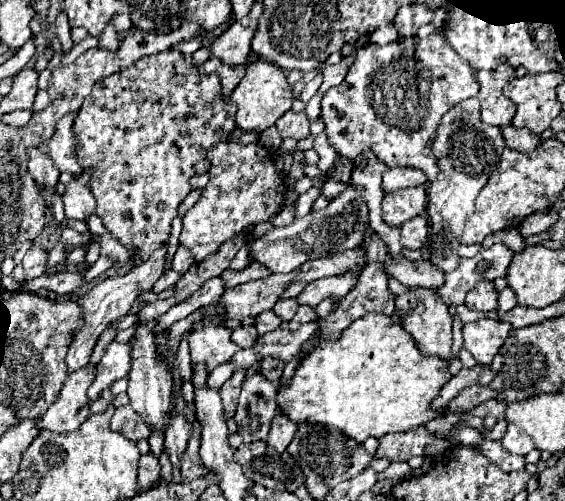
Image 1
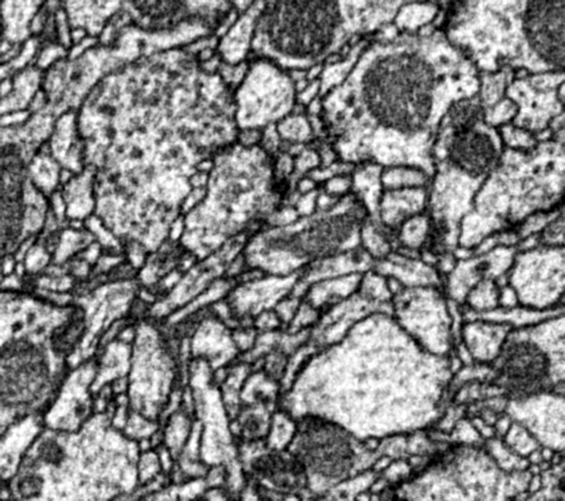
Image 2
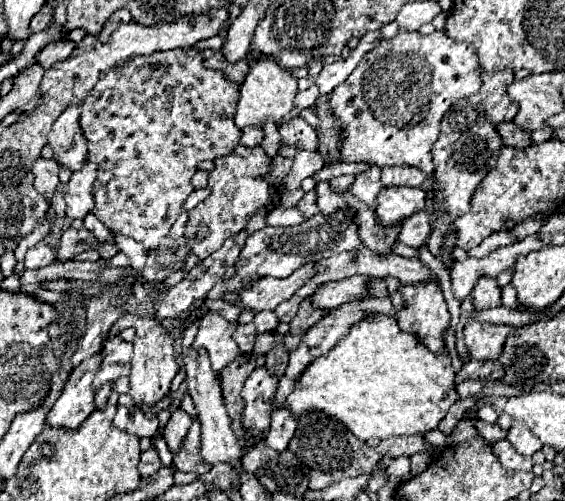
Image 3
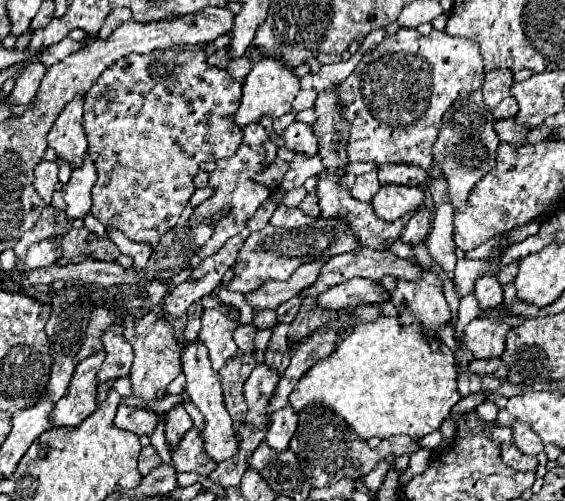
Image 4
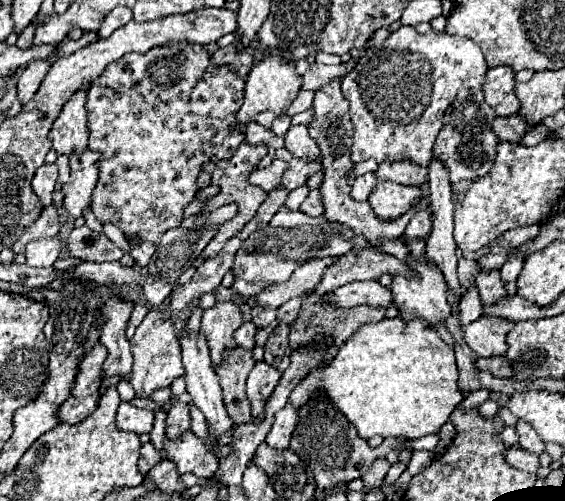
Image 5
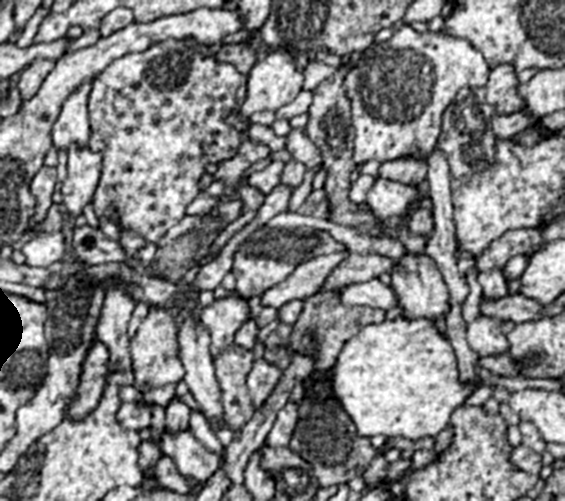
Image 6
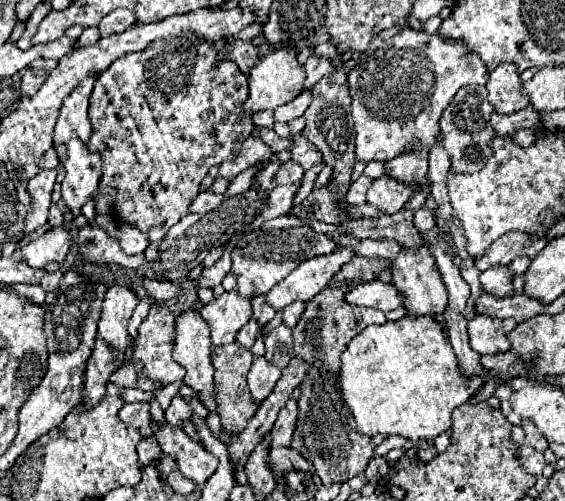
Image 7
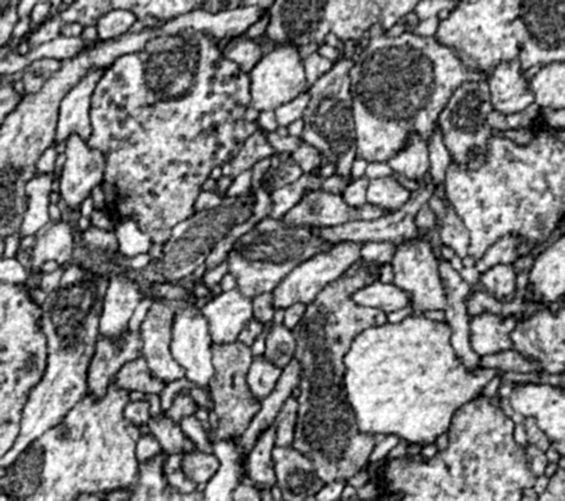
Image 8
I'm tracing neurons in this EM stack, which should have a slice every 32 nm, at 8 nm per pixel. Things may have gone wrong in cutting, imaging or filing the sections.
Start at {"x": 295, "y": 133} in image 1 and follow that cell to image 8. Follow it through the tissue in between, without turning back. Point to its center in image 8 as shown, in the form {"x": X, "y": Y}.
{"x": 308, "y": 158}

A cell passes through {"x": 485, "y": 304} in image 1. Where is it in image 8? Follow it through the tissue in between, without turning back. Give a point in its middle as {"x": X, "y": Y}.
{"x": 500, "y": 281}

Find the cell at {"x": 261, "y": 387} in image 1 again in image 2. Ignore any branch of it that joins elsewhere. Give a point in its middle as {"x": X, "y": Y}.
{"x": 259, "y": 395}

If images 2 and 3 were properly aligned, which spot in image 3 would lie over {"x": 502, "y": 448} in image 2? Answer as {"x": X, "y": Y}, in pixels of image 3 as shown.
{"x": 502, "y": 448}

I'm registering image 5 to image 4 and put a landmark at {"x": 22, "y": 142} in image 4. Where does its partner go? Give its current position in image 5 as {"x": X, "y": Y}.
{"x": 22, "y": 142}

